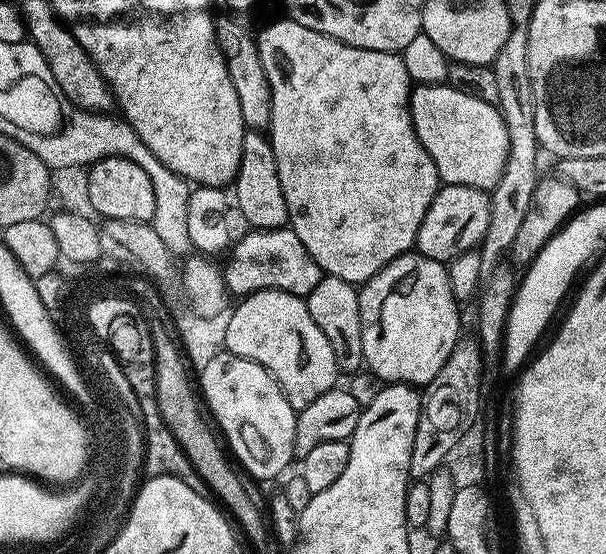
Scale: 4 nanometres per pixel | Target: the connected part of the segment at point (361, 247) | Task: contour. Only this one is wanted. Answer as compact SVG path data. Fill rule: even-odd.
M282 18L273 20L263 32L258 32L257 42L261 53L261 65L265 65L265 77L269 77L269 89L273 93L269 138L273 145L273 153L277 157L277 177L281 177L281 193L285 193L289 226L297 233L297 237L301 237L301 245L309 249L309 257L317 261L324 275L341 277L341 281L362 285L368 283L389 261L393 261L398 255L408 254L414 248L417 229L421 229L425 209L429 209L433 197L441 186L437 165L433 165L433 157L425 153L425 145L421 145L413 129L411 120L413 84L405 69L402 54L345 45L313 29L305 29L305 25L301 25L293 18Z

